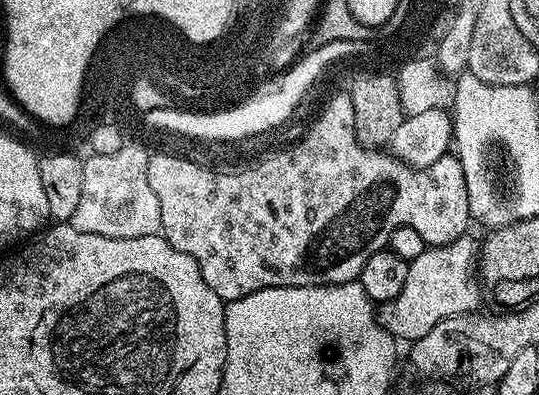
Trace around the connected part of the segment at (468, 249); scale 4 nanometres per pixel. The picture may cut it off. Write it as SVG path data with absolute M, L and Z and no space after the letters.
M470 235L457 237L451 244L436 248L428 246L421 255L409 263L409 275L401 294L389 302L378 305L379 325L394 336L396 341L414 342L425 338L437 322L460 316L466 312L479 312L481 285L477 279L477 261L480 245L470 240Z

